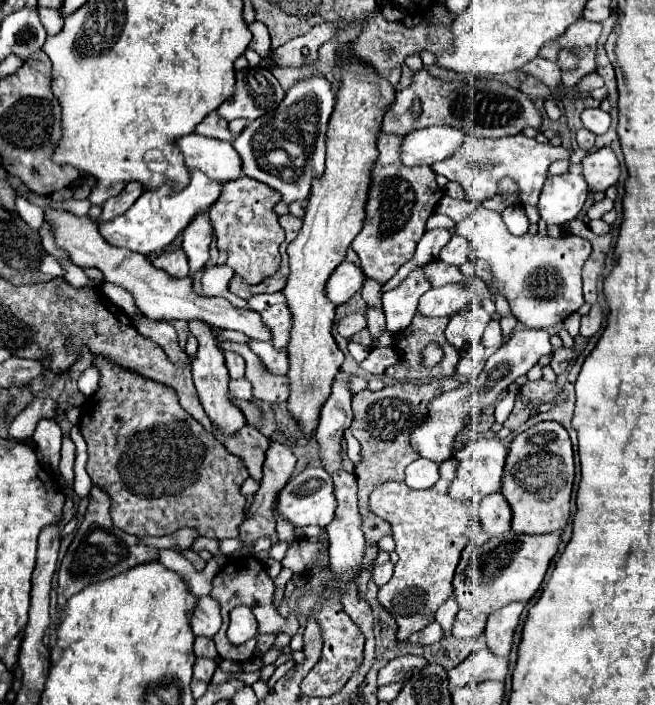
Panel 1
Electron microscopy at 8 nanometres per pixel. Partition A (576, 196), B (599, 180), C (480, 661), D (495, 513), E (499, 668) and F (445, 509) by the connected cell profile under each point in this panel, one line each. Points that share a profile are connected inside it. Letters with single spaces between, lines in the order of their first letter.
A
B
C E
D
F

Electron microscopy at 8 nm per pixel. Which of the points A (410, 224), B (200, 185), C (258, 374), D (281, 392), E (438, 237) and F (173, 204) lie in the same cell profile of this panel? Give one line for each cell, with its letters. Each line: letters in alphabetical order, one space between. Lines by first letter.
A
B F
C D
E

